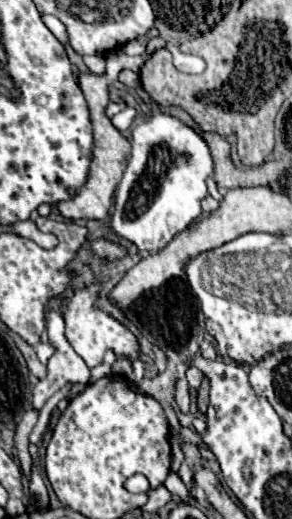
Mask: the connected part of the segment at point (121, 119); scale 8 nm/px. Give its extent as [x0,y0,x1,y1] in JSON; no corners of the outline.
[114,106,136,130]

